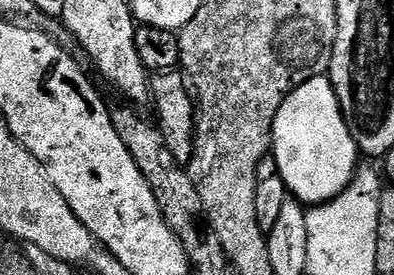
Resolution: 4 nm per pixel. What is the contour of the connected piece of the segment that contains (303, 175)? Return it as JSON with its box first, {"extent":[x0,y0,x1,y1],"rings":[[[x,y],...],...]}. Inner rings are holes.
{"extent":[272,77,360,204],"rings":[[[329,77],[300,84],[284,100],[274,121],[272,157],[280,168],[287,191],[303,204],[332,200],[352,181],[360,165],[360,151],[352,140],[352,132],[348,132]]]}

